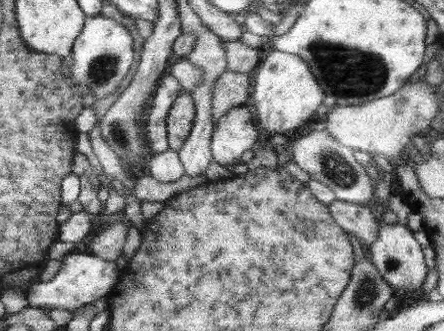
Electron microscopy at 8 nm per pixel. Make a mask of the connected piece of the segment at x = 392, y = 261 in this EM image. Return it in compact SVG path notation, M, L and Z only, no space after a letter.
M399 223L381 226L378 238L374 244L367 246L370 261L378 269L380 276L394 288L395 292L406 290L414 292L418 290L428 274L428 266L424 263L422 247L416 241L414 232L401 226Z

